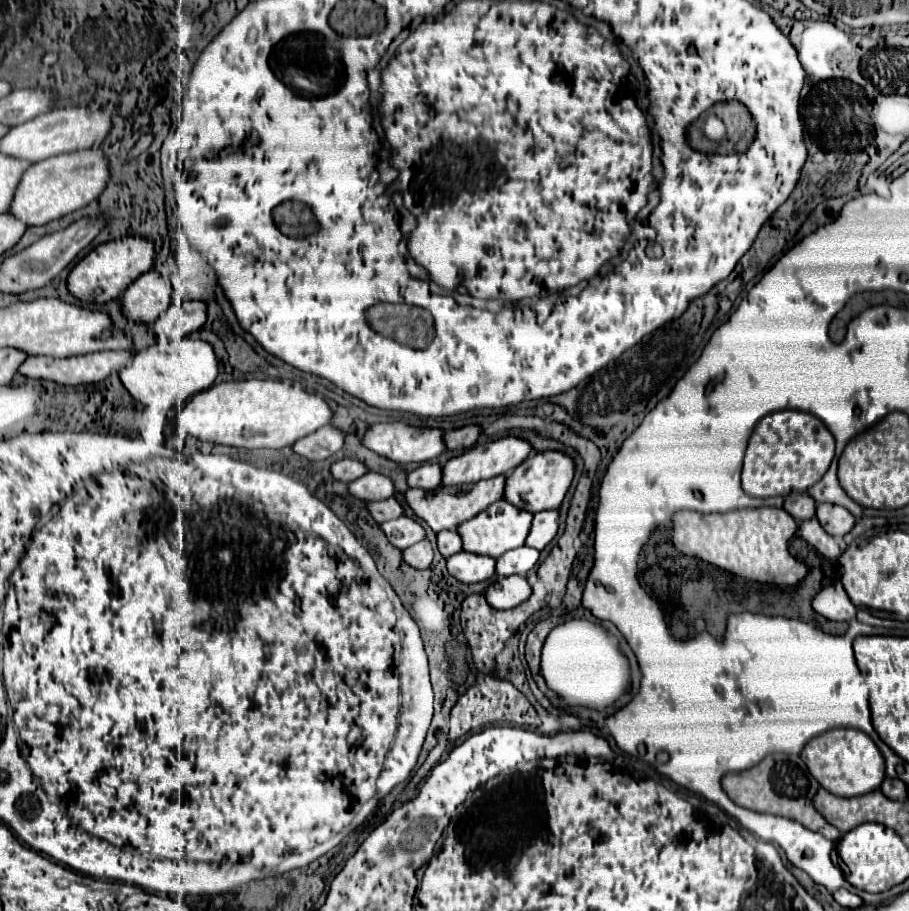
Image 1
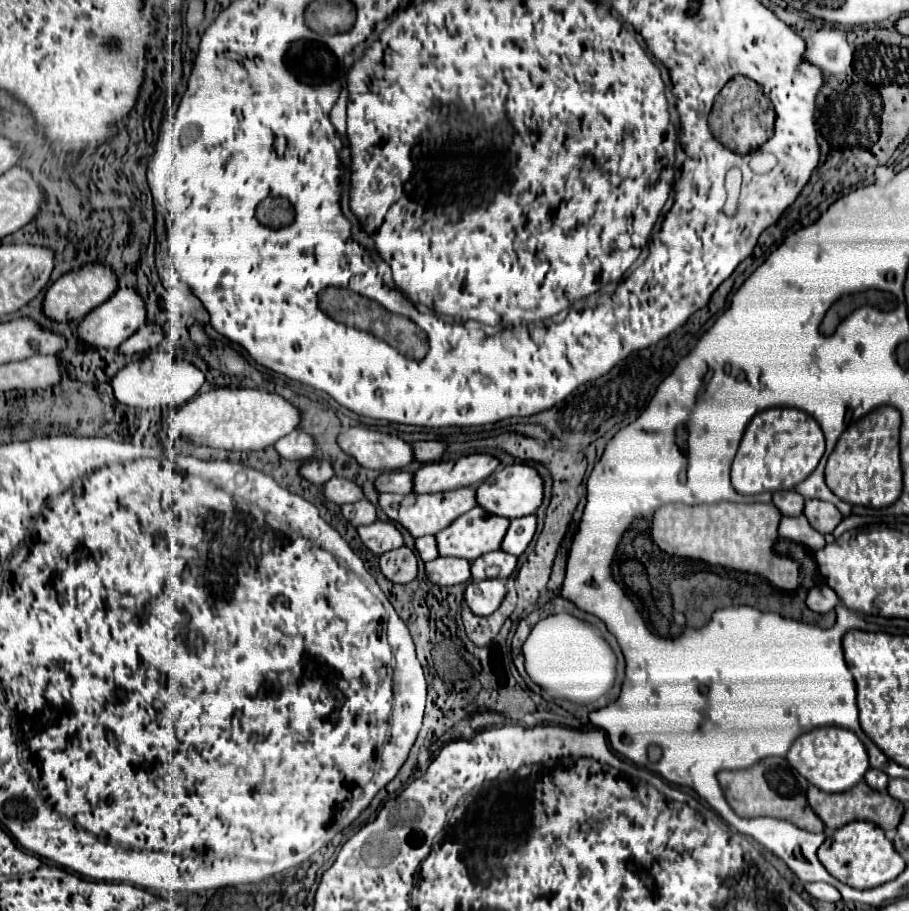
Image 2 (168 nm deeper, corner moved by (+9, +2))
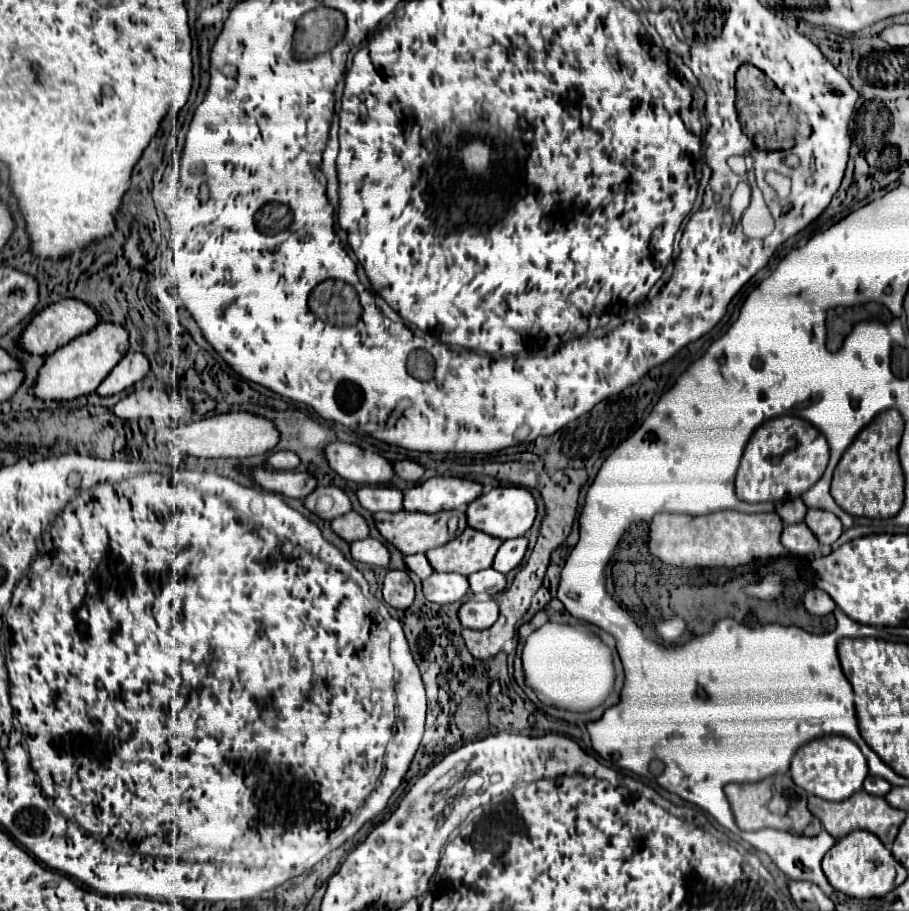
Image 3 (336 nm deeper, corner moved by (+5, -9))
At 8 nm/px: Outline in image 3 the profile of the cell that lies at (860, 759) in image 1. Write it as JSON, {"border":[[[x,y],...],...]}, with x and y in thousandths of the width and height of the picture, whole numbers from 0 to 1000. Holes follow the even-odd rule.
{"border":[[[905,808],[899,812],[892,812],[883,817],[870,836],[870,854],[877,863],[881,863],[886,869],[901,874],[905,878],[932,878],[932,874],[938,874],[947,867],[949,856],[956,850],[954,834],[947,828],[945,819],[938,817],[938,812],[927,808]]]}

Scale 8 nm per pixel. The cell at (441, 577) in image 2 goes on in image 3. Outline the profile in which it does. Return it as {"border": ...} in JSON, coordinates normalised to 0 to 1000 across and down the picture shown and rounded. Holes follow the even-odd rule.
{"border":[[[474,630],[470,637],[465,637],[465,652],[472,661],[479,663],[498,663],[505,661],[516,648],[514,632],[507,630]]]}

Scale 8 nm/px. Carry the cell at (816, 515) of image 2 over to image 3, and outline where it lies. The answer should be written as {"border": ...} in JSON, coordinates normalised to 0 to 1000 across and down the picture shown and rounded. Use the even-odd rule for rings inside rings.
{"border":[[[890,560],[886,566],[886,575],[892,580],[897,591],[910,599],[914,599],[927,584],[925,571],[910,560]]]}

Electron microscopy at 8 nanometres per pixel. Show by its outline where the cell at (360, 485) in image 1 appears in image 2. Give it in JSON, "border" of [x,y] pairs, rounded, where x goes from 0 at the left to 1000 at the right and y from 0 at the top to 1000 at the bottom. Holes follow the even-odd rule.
{"border":[[[364,524],[353,537],[355,537],[358,548],[364,552],[371,552],[371,554],[391,552],[391,550],[399,548],[397,535],[393,535],[388,528],[375,526],[375,524]]]}

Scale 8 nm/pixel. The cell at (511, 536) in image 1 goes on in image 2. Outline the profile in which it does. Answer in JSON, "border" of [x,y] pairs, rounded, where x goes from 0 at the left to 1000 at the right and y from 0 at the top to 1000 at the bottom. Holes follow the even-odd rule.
{"border":[[[523,557],[481,587],[483,609],[523,616],[525,611],[551,600],[558,578],[560,570],[538,565],[529,557]]]}

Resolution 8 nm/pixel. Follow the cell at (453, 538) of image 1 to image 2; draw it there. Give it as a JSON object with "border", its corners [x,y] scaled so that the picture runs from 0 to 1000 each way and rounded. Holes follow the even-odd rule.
{"border":[[[476,587],[461,589],[461,592],[457,594],[457,603],[459,603],[461,611],[463,611],[468,618],[483,611],[483,607],[481,607],[481,596],[479,596],[479,589],[476,589]]]}

